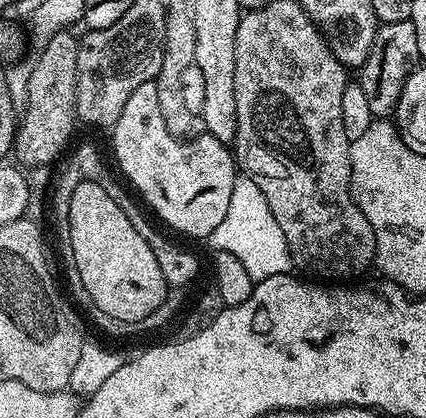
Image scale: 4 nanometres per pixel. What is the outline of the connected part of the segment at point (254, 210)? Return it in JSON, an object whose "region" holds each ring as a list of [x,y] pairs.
{"region":[[[244,175],[238,176],[231,191],[231,207],[227,207],[227,215],[223,222],[215,227],[215,231],[207,239],[207,245],[210,245],[213,251],[235,255],[254,282],[270,278],[271,275],[288,273],[293,265],[283,231],[271,214],[263,191],[260,191],[251,177]]]}

